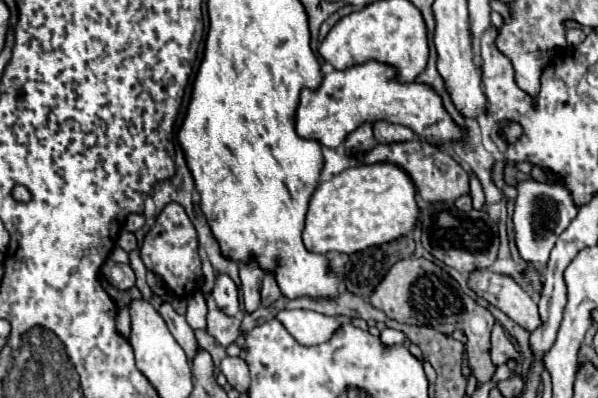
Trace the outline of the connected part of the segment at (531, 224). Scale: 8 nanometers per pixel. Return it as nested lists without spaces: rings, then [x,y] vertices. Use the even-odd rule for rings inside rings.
[[[524,179],[516,183],[516,203],[514,203],[514,215],[512,215],[512,223],[514,223],[514,235],[516,235],[516,247],[520,257],[530,263],[530,267],[534,267],[538,273],[546,271],[546,263],[548,263],[548,255],[552,251],[552,247],[556,245],[558,235],[568,227],[568,223],[576,217],[576,211],[580,209],[580,205],[576,205],[572,201],[572,195],[568,193],[568,189],[556,187],[556,185],[544,185],[538,183],[534,179]],[[546,207],[554,207],[554,215],[552,215],[552,229],[542,229],[542,223],[536,219],[536,211],[538,209],[546,209]]]

